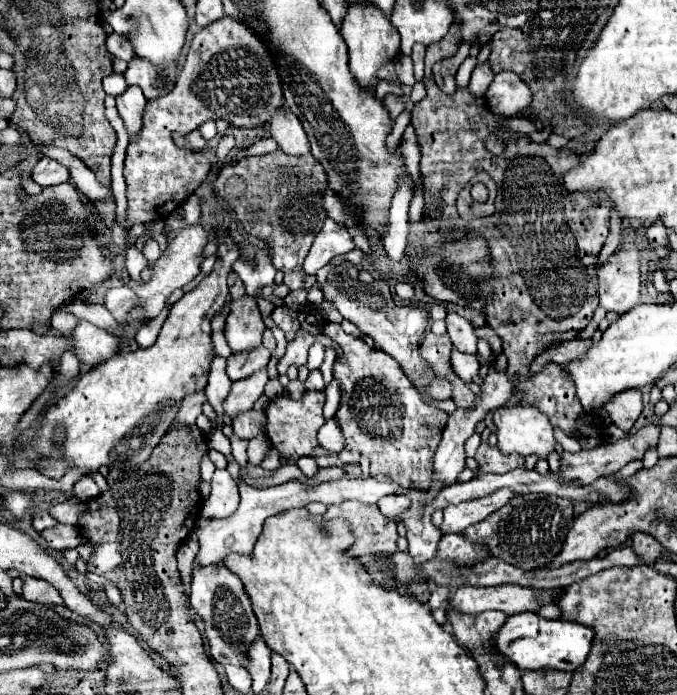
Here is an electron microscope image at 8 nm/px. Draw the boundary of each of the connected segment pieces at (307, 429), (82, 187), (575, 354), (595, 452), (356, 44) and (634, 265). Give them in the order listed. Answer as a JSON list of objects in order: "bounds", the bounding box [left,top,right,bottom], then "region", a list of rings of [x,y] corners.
[{"bounds":[266,391,344,467],"region":[[[306,391],[304,397],[298,399],[298,401],[290,399],[286,395],[280,395],[280,397],[276,397],[268,403],[268,407],[266,407],[268,439],[270,439],[274,449],[278,449],[286,459],[290,459],[290,463],[296,463],[296,459],[302,457],[302,455],[312,455],[312,457],[318,459],[320,467],[336,467],[336,465],[344,467],[340,463],[340,459],[336,457],[336,453],[324,451],[322,447],[318,447],[316,433],[324,425],[322,405],[324,405],[324,393],[322,391]]]},{"bounds":[44,147,112,201],"region":[[[48,147],[44,155],[50,157],[50,159],[60,161],[62,165],[66,165],[66,167],[70,169],[72,183],[74,183],[74,185],[78,187],[78,191],[80,191],[82,195],[86,195],[88,199],[92,199],[92,201],[106,201],[106,199],[112,195],[112,189],[106,187],[104,183],[100,183],[100,181],[96,179],[96,175],[94,175],[90,169],[86,169],[86,167],[82,165],[82,161],[76,159],[74,155],[70,155],[66,149]]]},{"bounds":[532,338,591,371],"region":[[[579,338],[572,339],[568,341],[568,343],[562,343],[562,345],[556,345],[556,347],[548,349],[546,353],[542,353],[542,355],[534,361],[532,369],[538,371],[538,369],[540,369],[544,363],[548,363],[548,361],[556,361],[556,363],[560,363],[560,365],[566,365],[566,363],[570,363],[570,361],[576,361],[576,359],[580,359],[580,357],[586,357],[587,350],[591,345],[591,339],[582,340]]]},{"bounds":[562,423,660,485],"region":[[[648,423],[644,425],[642,429],[638,429],[634,435],[628,435],[624,439],[618,439],[618,441],[612,441],[612,443],[604,443],[596,449],[590,449],[590,451],[580,451],[580,453],[564,453],[562,455],[562,469],[564,469],[564,481],[572,481],[572,479],[578,479],[582,481],[584,485],[592,483],[594,479],[602,477],[602,475],[612,475],[614,471],[622,469],[626,463],[634,461],[634,459],[642,459],[646,451],[654,449],[658,445],[658,439],[660,439],[660,425],[656,423]]]},{"bounds":[340,1,400,91],"region":[[[354,1],[354,5],[348,7],[348,15],[344,17],[342,29],[340,29],[346,45],[348,45],[348,55],[350,55],[350,73],[354,75],[356,83],[362,89],[374,91],[374,83],[378,81],[376,73],[380,67],[390,63],[398,51],[400,51],[400,37],[398,31],[392,27],[388,17],[378,11],[374,5],[360,5]]]},{"bounds":[598,221,640,315],"region":[[[624,221],[622,245],[618,253],[598,271],[600,307],[622,315],[640,303],[640,255],[634,243],[634,231]]]}]

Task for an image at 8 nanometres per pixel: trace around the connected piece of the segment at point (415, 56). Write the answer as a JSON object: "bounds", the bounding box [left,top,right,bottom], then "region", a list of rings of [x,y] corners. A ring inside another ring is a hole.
{"bounds":[412,43,426,81],"region":[[[416,43],[414,49],[412,49],[412,61],[414,61],[414,77],[416,77],[416,81],[422,81],[422,77],[424,77],[424,51],[426,51],[426,47],[420,45],[420,43]]]}

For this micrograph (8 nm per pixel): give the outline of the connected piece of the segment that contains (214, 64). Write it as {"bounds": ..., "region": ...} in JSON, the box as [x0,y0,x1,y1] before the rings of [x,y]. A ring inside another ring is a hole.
{"bounds":[124,17,284,227],"region":[[[222,17],[220,21],[200,29],[190,43],[190,51],[186,55],[184,67],[178,75],[178,81],[174,89],[156,101],[148,101],[144,109],[144,123],[142,131],[126,149],[126,163],[124,163],[124,179],[126,179],[126,193],[128,193],[128,211],[126,211],[126,223],[128,227],[136,223],[150,223],[158,219],[166,219],[184,199],[196,191],[196,187],[204,181],[212,168],[211,162],[201,151],[194,149],[178,149],[172,143],[172,133],[190,133],[204,121],[212,119],[224,119],[234,127],[260,127],[270,121],[270,117],[276,115],[278,109],[284,107],[282,97],[282,81],[276,69],[276,61],[272,57],[272,49],[268,43],[254,33],[254,29],[248,29],[248,25],[236,21],[234,17]]]}

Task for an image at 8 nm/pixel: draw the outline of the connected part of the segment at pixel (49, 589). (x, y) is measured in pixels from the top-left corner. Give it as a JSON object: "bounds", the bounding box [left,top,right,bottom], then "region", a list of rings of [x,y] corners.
{"bounds":[18,575,62,605],"region":[[[18,575],[18,577],[24,581],[22,589],[24,589],[26,601],[34,601],[34,603],[42,603],[42,605],[50,605],[50,603],[60,605],[62,603],[60,593],[52,585],[48,585],[48,581],[36,579],[30,575]]]}

